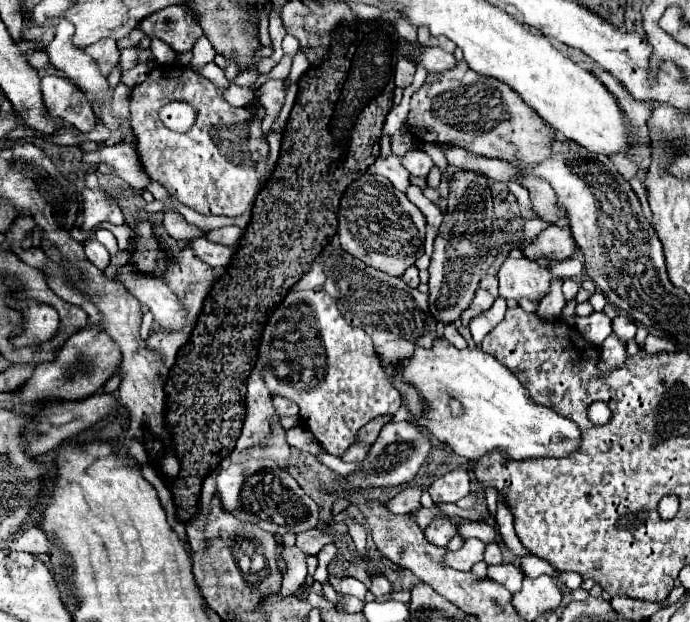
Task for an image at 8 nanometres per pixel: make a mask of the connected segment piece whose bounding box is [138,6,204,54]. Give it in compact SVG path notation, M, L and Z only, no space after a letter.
M166 6L160 12L148 16L148 20L142 20L138 28L150 38L160 38L178 54L190 52L196 40L204 34L194 14L182 6Z

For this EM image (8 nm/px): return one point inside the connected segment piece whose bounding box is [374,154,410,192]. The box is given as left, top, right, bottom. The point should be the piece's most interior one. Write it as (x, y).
(390, 167)

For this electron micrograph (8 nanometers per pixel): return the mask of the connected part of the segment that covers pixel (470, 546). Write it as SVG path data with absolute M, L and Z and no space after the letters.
M470 538L464 542L464 546L458 552L448 550L446 564L450 564L450 568L454 570L470 570L476 562L484 560L484 548L486 548L484 542Z

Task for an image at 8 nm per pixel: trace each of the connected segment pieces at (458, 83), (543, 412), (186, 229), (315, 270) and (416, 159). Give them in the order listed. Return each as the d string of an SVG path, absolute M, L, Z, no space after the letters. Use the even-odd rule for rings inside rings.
M464 60L456 62L452 70L426 78L422 88L412 96L404 128L418 132L418 140L422 142L462 146L478 156L516 162L522 166L534 166L546 160L556 138L556 130L526 106L508 84L474 72Z
M436 338L432 348L416 346L414 354L402 360L400 374L426 402L416 422L430 430L434 440L444 442L454 454L470 462L492 450L500 450L512 460L540 456L562 458L580 446L580 432L572 420L536 404L518 378L480 348L458 350L446 338ZM452 398L462 404L458 418L450 412Z
M174 210L163 212L163 225L170 236L176 240L190 241L203 236L203 232L194 225L190 225L183 216Z
M314 262L310 272L306 276L302 276L302 280L298 280L298 284L294 284L292 290L306 290L306 288L316 288L322 286L326 282L326 274L324 268L320 266L320 262Z
M416 148L416 150L410 150L410 152L406 152L406 154L402 156L402 166L404 166L412 176L428 176L430 168L434 166L434 162L432 162L432 158L430 158L424 150Z

